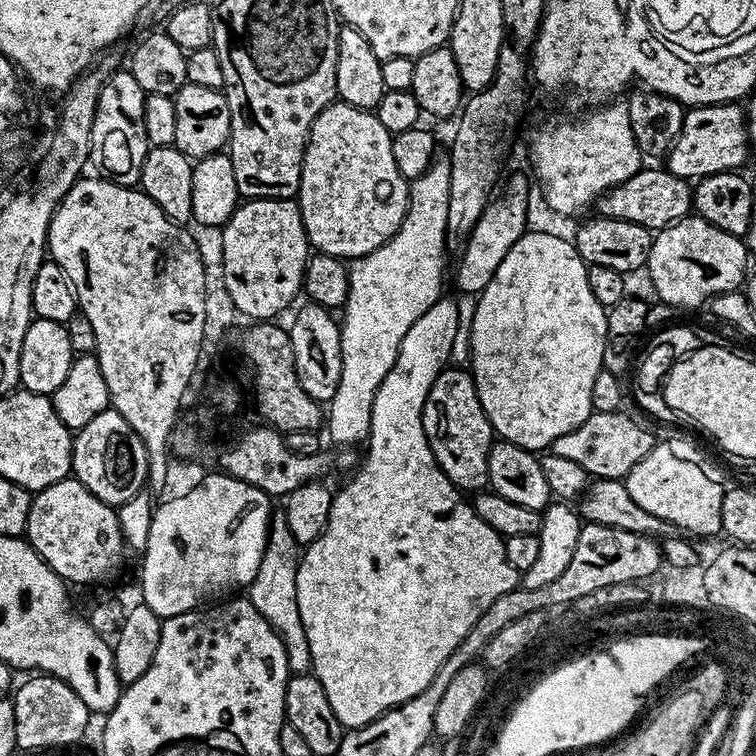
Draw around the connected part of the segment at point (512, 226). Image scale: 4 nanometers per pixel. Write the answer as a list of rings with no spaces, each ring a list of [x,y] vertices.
[[[514,174],[511,176],[506,190],[491,199],[479,216],[474,230],[468,236],[467,242],[461,249],[460,262],[456,270],[456,286],[458,292],[465,295],[479,295],[490,282],[495,274],[502,258],[513,248],[514,242],[527,231],[527,202],[529,177],[525,174]]]

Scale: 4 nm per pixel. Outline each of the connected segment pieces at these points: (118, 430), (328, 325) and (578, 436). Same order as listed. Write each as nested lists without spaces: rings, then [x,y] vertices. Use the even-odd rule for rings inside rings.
[[[111,406],[86,427],[75,433],[72,441],[72,472],[102,502],[124,504],[138,495],[148,479],[148,455],[144,444],[130,430],[126,418]]]
[[[305,303],[305,308],[293,318],[288,328],[288,337],[294,350],[294,362],[298,382],[310,398],[321,402],[329,402],[338,390],[339,379],[342,376],[342,350],[340,349],[341,325],[337,317],[327,308],[318,304]]]
[[[627,411],[618,412],[593,412],[570,434],[562,434],[552,444],[550,449],[558,458],[567,458],[569,462],[578,462],[582,470],[588,472],[589,477],[601,480],[619,480],[626,478],[646,454],[656,447],[658,440],[654,438],[632,416],[627,416]]]

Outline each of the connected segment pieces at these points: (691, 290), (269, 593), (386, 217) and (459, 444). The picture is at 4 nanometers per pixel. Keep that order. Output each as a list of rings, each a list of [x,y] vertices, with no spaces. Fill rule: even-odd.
[[[689,214],[653,235],[646,273],[652,279],[653,290],[666,303],[676,308],[696,308],[715,297],[735,293],[735,288],[737,291],[745,283],[748,259],[748,246],[741,237],[726,234],[701,216]]]
[[[283,514],[272,517],[272,527],[268,545],[262,558],[262,566],[247,589],[247,599],[270,622],[270,626],[283,638],[284,649],[288,651],[288,670],[292,674],[304,674],[312,667],[310,658],[310,642],[306,642],[306,630],[302,626],[302,614],[298,614],[298,598],[296,597],[296,566],[302,555],[294,534],[290,534],[290,526]]]
[[[333,102],[312,124],[300,171],[298,203],[308,243],[316,252],[351,261],[378,250],[402,226],[407,212],[409,181],[399,172],[392,149],[393,133],[378,122],[375,111]]]
[[[448,366],[438,374],[438,378],[434,378],[434,386],[426,398],[422,422],[430,450],[452,485],[465,494],[476,494],[487,489],[488,451],[494,443],[494,433],[488,415],[482,410],[471,371],[460,366]]]

